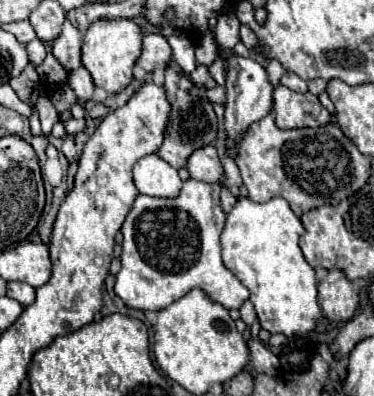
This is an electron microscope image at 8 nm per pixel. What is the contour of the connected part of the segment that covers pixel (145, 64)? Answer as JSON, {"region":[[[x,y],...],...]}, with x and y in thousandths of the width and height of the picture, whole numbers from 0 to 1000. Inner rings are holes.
{"region":[[[425,81],[388,86],[382,91],[382,131],[377,131],[377,146],[366,152],[366,162],[388,182],[404,187],[420,162],[436,162],[436,172],[441,172],[457,157],[457,141],[463,141],[457,116],[436,86],[425,86]]]}

